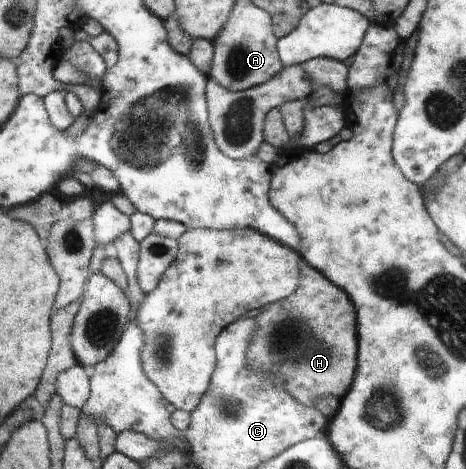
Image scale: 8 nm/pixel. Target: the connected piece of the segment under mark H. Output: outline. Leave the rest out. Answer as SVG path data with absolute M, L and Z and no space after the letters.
M304 259L298 262L301 283L296 292L284 300L273 302L262 309L256 320L256 330L250 340L248 354L250 368L256 372L272 372L284 378L284 388L300 404L312 407L318 398L325 395L342 396L348 384L353 382L356 370L356 348L360 348L360 338L356 338L356 314L344 289L330 281L323 273L311 267Z

